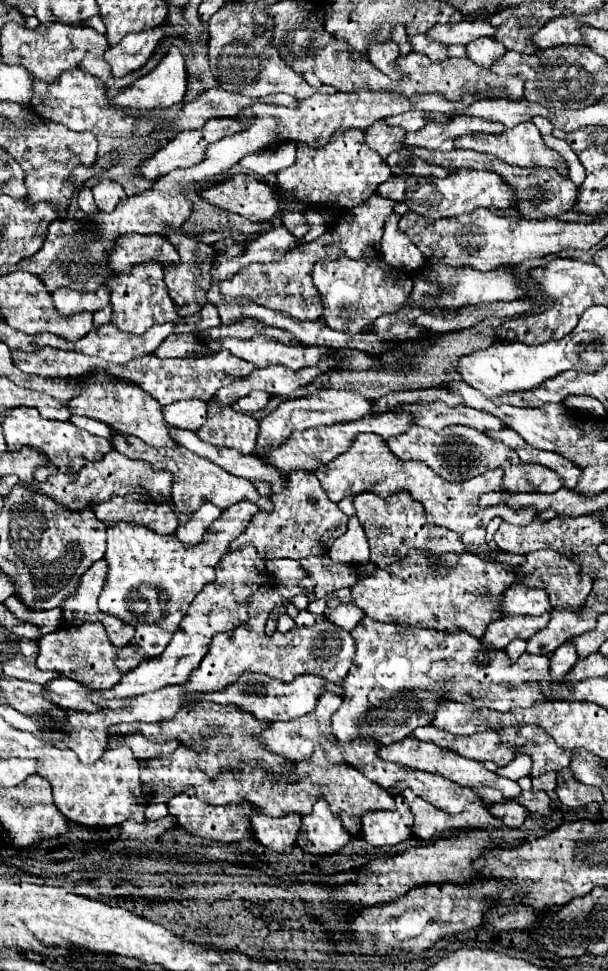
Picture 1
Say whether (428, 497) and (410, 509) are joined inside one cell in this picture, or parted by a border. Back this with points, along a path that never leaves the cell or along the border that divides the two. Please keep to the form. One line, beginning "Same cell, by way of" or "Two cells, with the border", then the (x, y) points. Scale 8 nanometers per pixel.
Two cells, with the border (374, 494), (387, 498), (392, 496), (392, 494), (398, 494), (398, 492), (409, 492), (410, 496), (425, 508), (425, 515), (430, 524), (451, 530)

